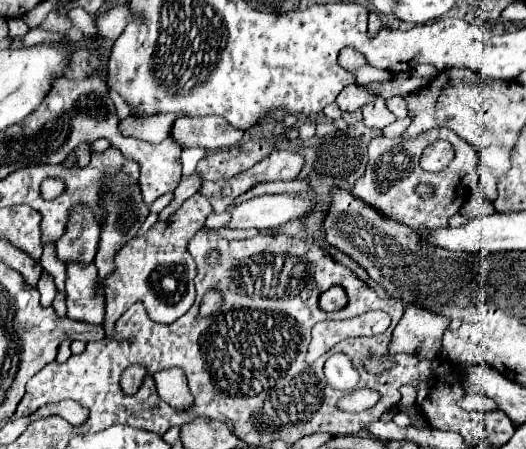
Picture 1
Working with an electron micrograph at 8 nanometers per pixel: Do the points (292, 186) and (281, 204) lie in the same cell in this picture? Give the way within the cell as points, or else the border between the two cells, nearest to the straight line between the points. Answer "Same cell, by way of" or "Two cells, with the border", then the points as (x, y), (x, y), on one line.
Two cells, with the border (234, 204), (240, 204), (241, 202), (247, 201), (249, 198), (259, 197), (260, 195), (267, 194), (299, 195)

